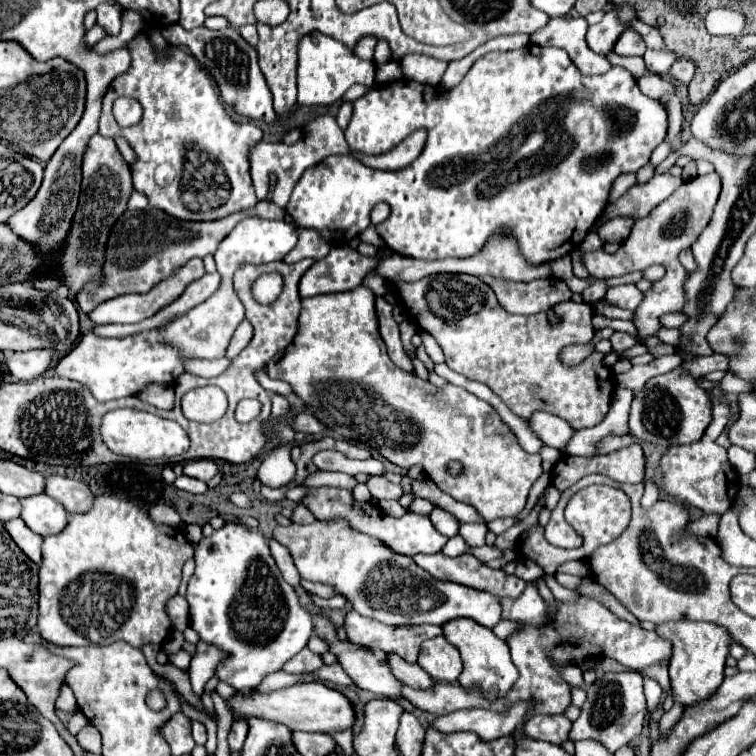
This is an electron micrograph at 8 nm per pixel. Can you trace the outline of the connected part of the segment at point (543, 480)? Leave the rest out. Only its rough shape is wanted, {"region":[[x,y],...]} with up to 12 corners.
{"region":[[543,473],[533,484],[525,508],[516,517],[518,524],[535,506],[550,484],[551,476]]}

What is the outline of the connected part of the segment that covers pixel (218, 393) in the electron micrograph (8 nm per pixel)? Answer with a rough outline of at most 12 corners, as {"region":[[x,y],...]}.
{"region":[[216,386],[182,397],[190,421],[212,423],[226,413],[226,393]]}

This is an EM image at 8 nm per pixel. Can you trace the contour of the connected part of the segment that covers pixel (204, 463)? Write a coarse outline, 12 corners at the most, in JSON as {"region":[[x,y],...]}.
{"region":[[210,459],[188,461],[184,475],[208,483],[218,467]]}

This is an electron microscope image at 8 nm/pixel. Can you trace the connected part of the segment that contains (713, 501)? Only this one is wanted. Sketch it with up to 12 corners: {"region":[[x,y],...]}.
{"region":[[726,403],[692,445],[668,447],[658,461],[672,501],[722,517],[738,475],[716,437]]}

